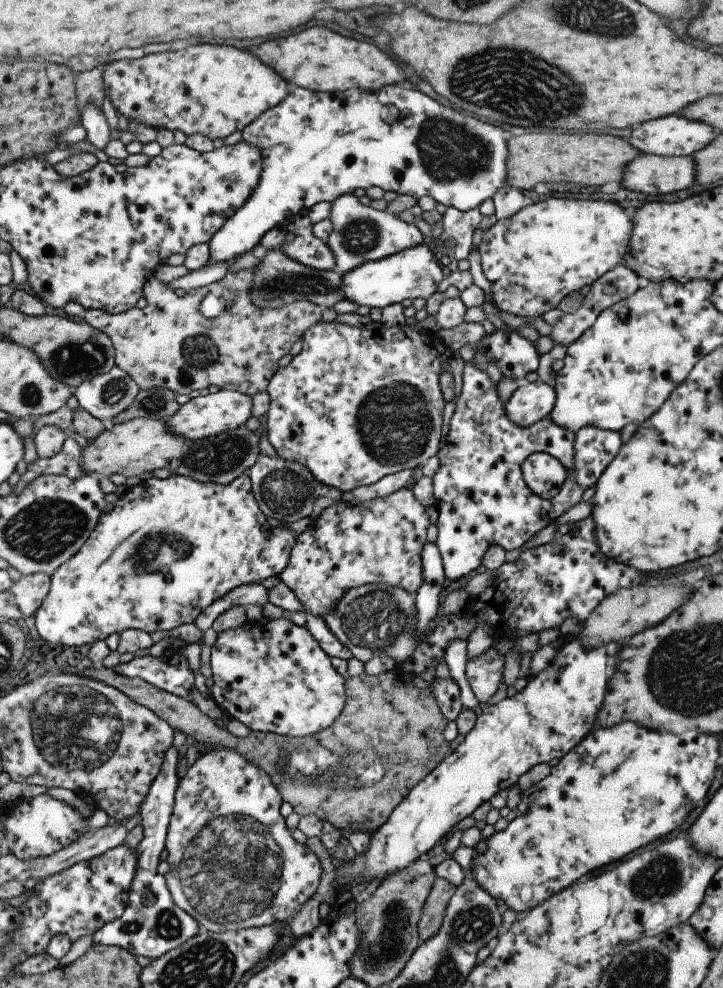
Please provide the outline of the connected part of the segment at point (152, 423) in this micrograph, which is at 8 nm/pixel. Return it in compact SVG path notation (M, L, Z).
M132 419L123 423L114 423L109 429L105 429L102 431L102 434L100 436L97 436L95 439L92 439L89 441L87 446L83 449L81 449L81 465L82 468L85 470L86 474L96 474L99 478L103 478L106 476L106 478L110 479L110 476L112 474L123 474L126 477L129 476L140 476L143 472L150 472L153 470L156 470L156 468L170 468L173 470L173 474L176 475L184 475L187 477L190 477L194 480L199 480L202 482L215 482L221 485L227 485L230 484L233 480L236 480L240 475L248 473L249 468L258 460L258 457L260 456L258 444L260 443L260 434L256 432L256 430L248 430L246 425L240 425L238 428L235 428L233 431L226 431L221 432L220 434L206 437L205 439L198 439L189 441L186 439L183 439L182 437L172 435L171 432L167 429L166 423L164 421L158 420L158 419Z

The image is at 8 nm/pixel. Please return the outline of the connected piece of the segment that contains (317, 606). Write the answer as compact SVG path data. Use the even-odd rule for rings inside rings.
M406 488L384 498L364 501L357 505L340 500L326 507L326 510L314 519L313 526L309 525L307 530L297 536L288 564L278 577L298 597L305 612L317 617L332 612L335 605L351 588L368 583L386 583L403 588L415 596L423 579L421 552L428 542L426 529L430 526L430 520L426 509L427 507L414 496L414 493Z

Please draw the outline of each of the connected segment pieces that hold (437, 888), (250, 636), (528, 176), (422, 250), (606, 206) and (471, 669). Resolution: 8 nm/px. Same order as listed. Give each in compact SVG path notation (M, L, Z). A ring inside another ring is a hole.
M436 877L430 894L423 904L421 919L418 923L421 940L432 938L440 930L447 904L456 889L447 880Z
M264 616L260 618L253 625L247 627L246 625L239 626L235 629L222 631L218 634L216 641L210 647L211 655L211 671L213 672L213 681L215 682L211 696L219 708L226 716L240 720L251 730L260 730L260 732L275 732L276 734L286 734L286 736L312 736L320 730L327 729L334 724L334 721L340 716L345 705L345 677L338 674L338 671L332 666L331 656L322 650L322 647L316 642L308 627L301 627L290 620L281 617L278 619L268 619Z
M530 132L514 136L507 142L506 184L518 190L532 190L538 182L552 184L582 184L582 188L602 188L608 181L621 182L623 166L641 152L626 139L603 135L602 132L586 132L585 135L568 135L560 132Z
M420 245L406 249L377 261L370 261L351 271L341 274L341 287L344 299L368 308L386 308L406 299L430 298L438 290L443 290L444 276L442 263L435 257L436 246Z
M548 198L528 205L510 218L498 219L485 231L478 247L482 272L491 284L493 304L517 317L541 317L557 308L567 294L595 283L603 274L622 264L632 229L633 221L624 209L617 203L603 200Z
M491 646L480 656L467 659L465 673L479 702L487 702L498 690L503 681L505 656Z

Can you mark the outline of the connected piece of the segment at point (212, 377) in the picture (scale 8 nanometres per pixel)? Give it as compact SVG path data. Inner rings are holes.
M251 269L230 273L222 278L220 284L233 290L235 297L233 303L214 318L206 318L200 310L201 300L210 294L208 285L191 288L186 295L178 297L170 285L150 276L143 286L143 296L147 300L145 308L134 306L128 312L114 314L99 308L88 308L83 319L110 337L115 350L115 366L127 372L141 390L163 388L175 392L177 396L204 390L204 387L214 384L221 389L240 391L253 398L267 390L272 375L279 369L280 358L290 352L292 344L300 340L311 326L321 321L323 308L310 301L298 301L276 311L264 312L264 309L256 308L250 302L249 288L252 279Z

